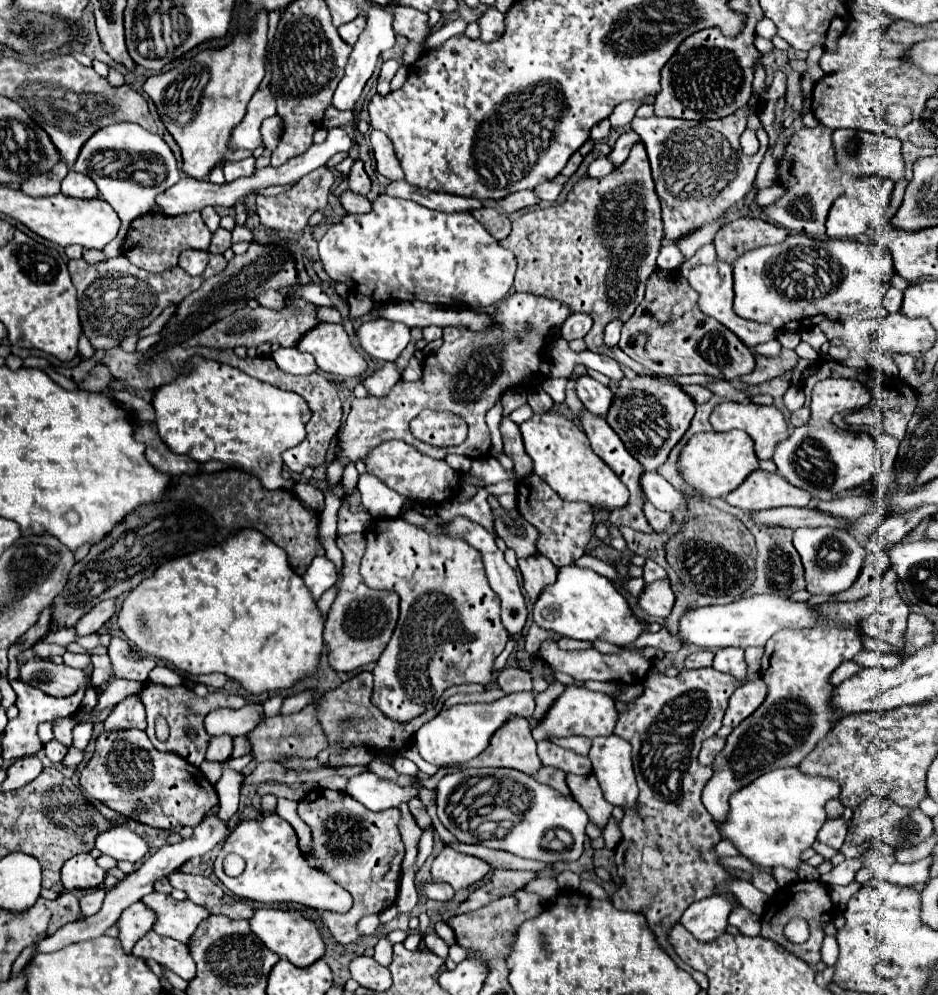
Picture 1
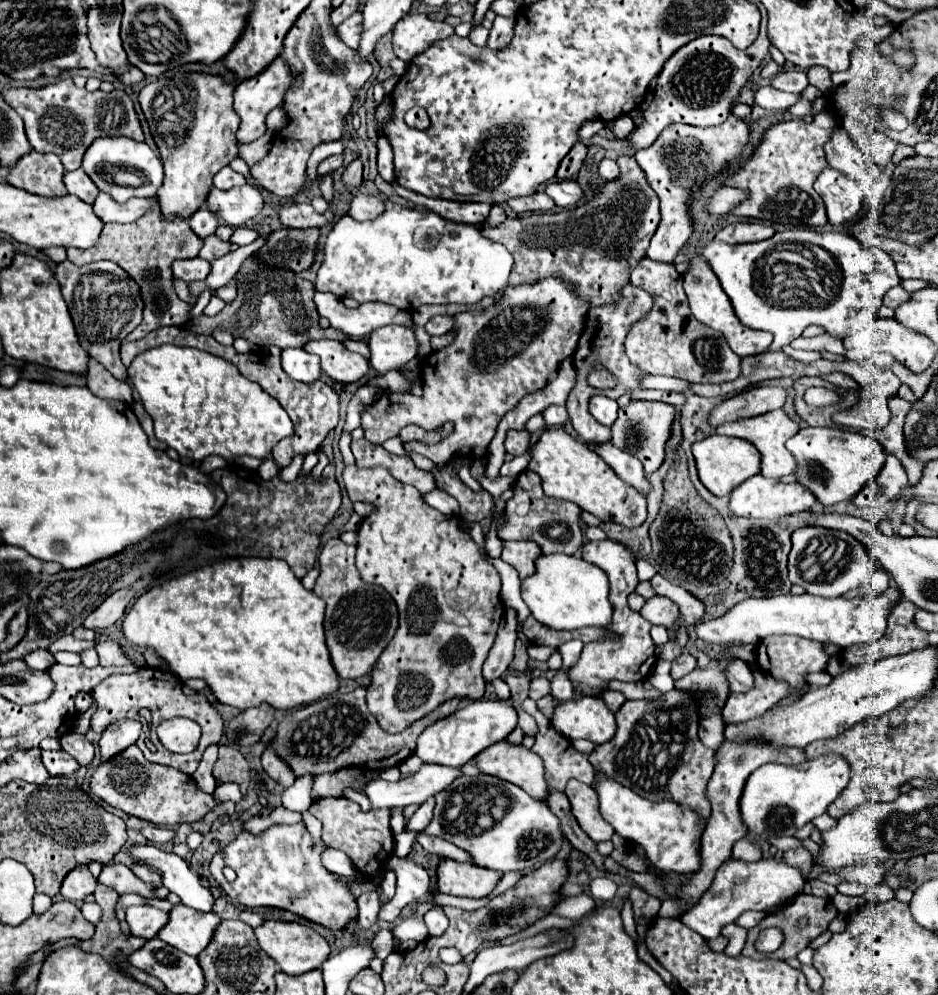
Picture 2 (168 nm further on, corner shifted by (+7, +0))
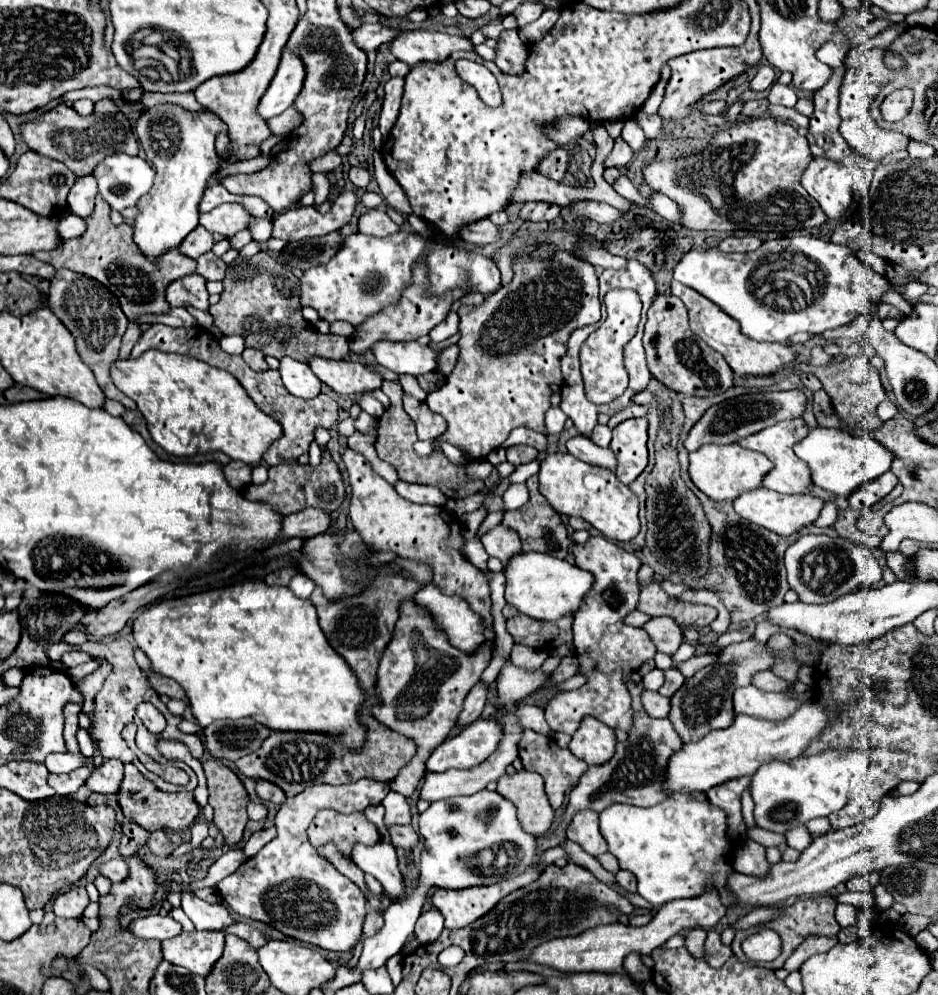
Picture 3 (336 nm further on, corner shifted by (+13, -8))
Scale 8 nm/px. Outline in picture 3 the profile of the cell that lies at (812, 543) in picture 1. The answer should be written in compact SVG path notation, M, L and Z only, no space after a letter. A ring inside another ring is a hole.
M808 534L808 536L800 536L788 550L786 550L786 570L788 570L788 584L792 590L798 592L800 602L806 604L824 604L824 602L832 602L842 594L848 594L856 588L862 586L874 586L882 580L882 568L878 564L878 560L874 558L874 554L862 546L862 544L854 544L850 540L844 538L830 538L826 534ZM820 550L822 556L818 560L818 564L814 566L814 576L812 582L804 582L802 578L802 564L804 564L804 556Z

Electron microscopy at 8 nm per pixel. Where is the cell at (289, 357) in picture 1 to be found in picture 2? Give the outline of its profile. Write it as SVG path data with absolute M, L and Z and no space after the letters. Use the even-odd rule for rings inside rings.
M284 348L280 358L282 370L298 382L314 382L320 378L320 360L302 348Z

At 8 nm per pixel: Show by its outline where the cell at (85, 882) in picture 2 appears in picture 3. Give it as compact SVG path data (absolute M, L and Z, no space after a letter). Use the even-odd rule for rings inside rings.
M78 884L54 900L52 912L60 918L82 918L82 912L86 910L88 902L90 900L88 900L86 888L82 884Z

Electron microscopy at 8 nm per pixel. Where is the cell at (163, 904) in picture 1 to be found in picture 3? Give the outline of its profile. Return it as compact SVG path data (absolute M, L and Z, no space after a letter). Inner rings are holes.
M184 932L162 942L164 960L198 976L208 976L224 950L222 932Z

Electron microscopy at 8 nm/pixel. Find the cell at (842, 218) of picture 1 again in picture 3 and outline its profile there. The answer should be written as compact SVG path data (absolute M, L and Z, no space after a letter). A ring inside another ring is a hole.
M812 158L802 174L802 186L818 200L828 218L840 218L852 202L850 168L828 158Z

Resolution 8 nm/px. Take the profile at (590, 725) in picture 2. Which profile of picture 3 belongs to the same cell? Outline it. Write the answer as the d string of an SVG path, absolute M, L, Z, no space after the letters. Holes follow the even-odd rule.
M584 718L578 732L572 736L570 752L590 766L600 766L616 752L616 734L596 718Z

